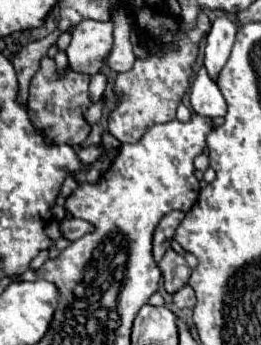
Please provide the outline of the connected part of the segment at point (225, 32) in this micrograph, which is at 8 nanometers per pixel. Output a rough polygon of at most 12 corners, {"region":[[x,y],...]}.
{"region":[[227,17],[211,25],[203,65],[217,81],[235,43],[237,27]]}

